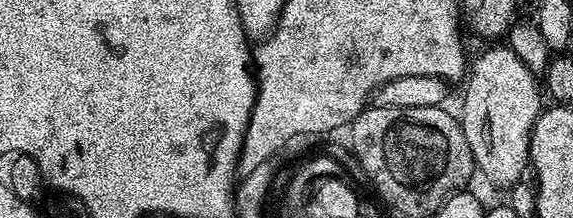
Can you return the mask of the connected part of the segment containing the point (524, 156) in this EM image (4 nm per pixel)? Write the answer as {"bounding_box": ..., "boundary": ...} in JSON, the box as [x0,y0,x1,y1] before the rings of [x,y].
{"bounding_box":[458,47,542,187],"boundary":[[[486,47],[473,63],[471,60],[463,84],[464,112],[459,112],[458,118],[479,174],[484,174],[490,182],[500,187],[508,187],[523,177],[524,170],[529,170],[528,150],[532,130],[542,110],[542,87],[533,71],[509,47]]]}

